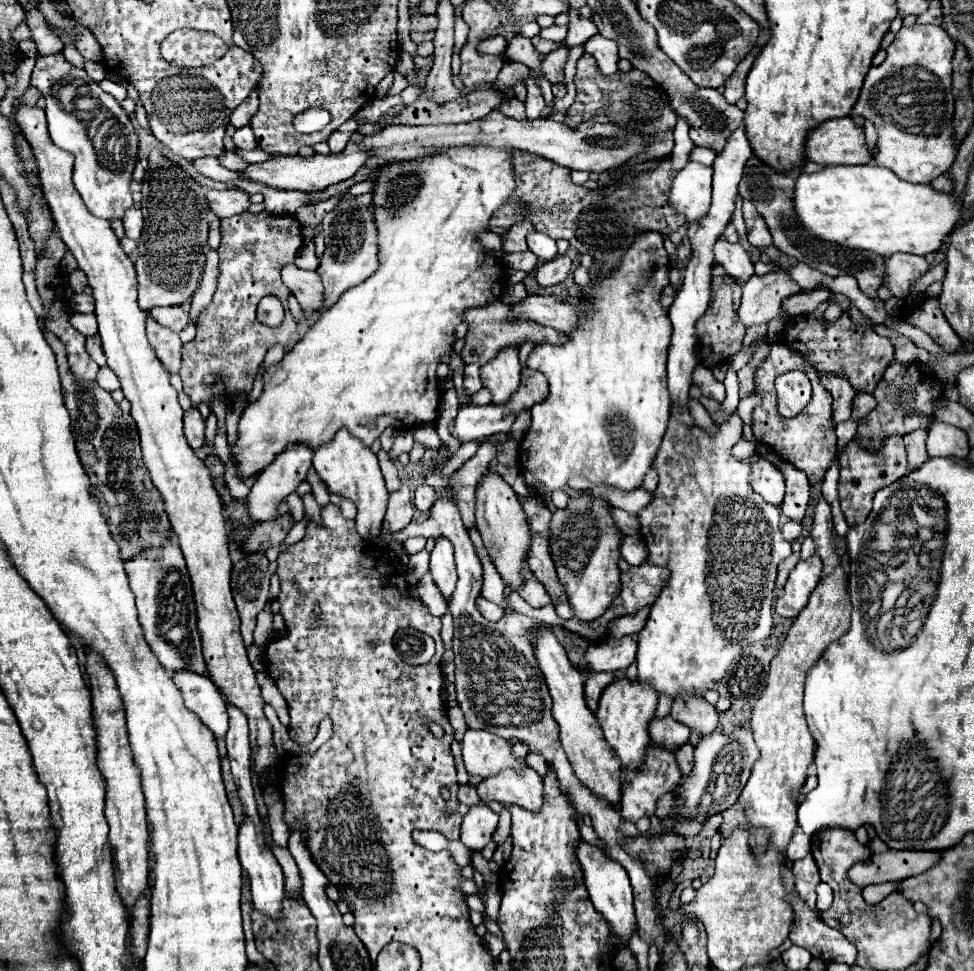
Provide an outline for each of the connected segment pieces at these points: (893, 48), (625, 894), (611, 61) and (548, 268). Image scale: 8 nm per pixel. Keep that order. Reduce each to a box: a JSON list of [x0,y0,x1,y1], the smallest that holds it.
[[854,26,958,184],[576,840,636,940],[584,34,618,76],[536,256,572,288]]

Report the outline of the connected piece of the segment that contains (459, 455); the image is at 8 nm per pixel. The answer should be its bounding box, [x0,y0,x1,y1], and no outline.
[442,441,480,476]

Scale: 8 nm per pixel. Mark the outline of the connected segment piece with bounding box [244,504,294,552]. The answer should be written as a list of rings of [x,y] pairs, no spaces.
[[[282,504],[280,512],[282,516],[276,522],[262,522],[254,526],[250,538],[244,542],[244,548],[248,552],[264,552],[270,546],[278,546],[280,542],[284,542],[288,530],[294,526],[294,520],[286,504]]]

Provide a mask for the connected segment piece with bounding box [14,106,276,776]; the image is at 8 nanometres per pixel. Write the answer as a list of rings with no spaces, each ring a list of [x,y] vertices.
[[[14,106],[14,122],[34,148],[40,184],[48,206],[52,210],[56,230],[64,240],[66,248],[76,256],[78,268],[88,276],[88,286],[94,290],[98,334],[102,338],[102,350],[108,366],[116,372],[122,384],[124,396],[130,400],[130,414],[138,426],[142,442],[142,458],[150,470],[154,486],[164,498],[164,510],[170,518],[172,530],[178,536],[184,552],[188,572],[194,588],[194,602],[198,614],[198,632],[202,638],[202,652],[210,680],[224,694],[226,702],[242,710],[250,726],[250,748],[252,748],[252,770],[256,776],[264,776],[268,766],[276,758],[272,744],[272,726],[264,716],[264,698],[256,682],[256,672],[246,656],[246,646],[240,636],[240,620],[230,590],[232,560],[228,554],[228,530],[222,516],[222,502],[212,484],[210,470],[186,444],[182,432],[184,410],[178,404],[178,392],[170,386],[170,374],[162,368],[162,362],[154,356],[146,340],[146,312],[136,302],[136,272],[132,260],[122,252],[120,242],[108,220],[92,216],[72,184],[74,156],[52,144],[46,128],[44,110],[38,106]]]

